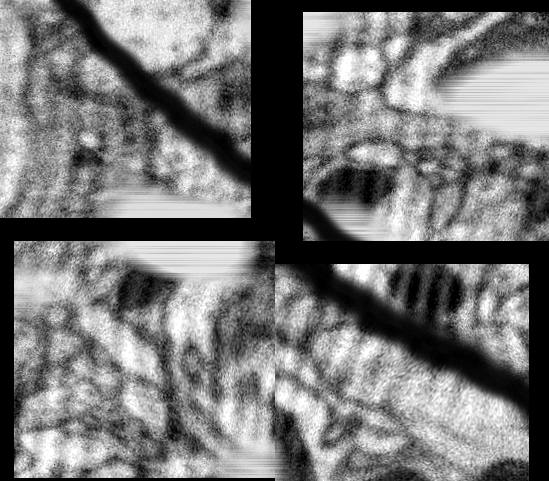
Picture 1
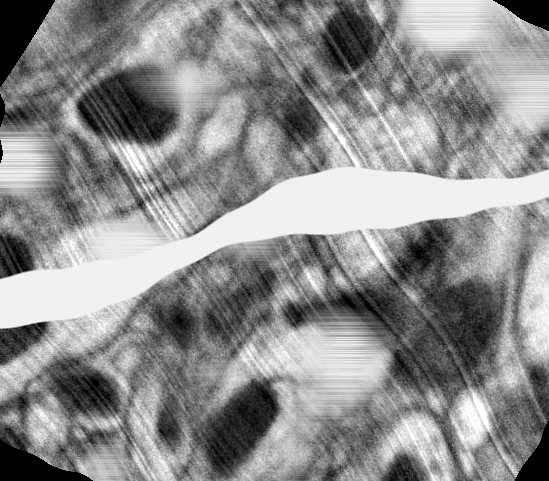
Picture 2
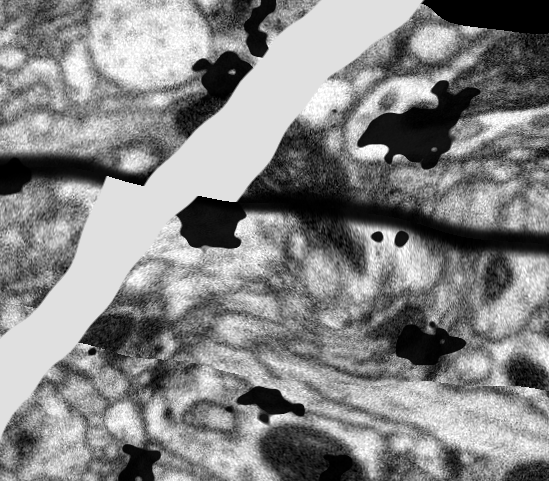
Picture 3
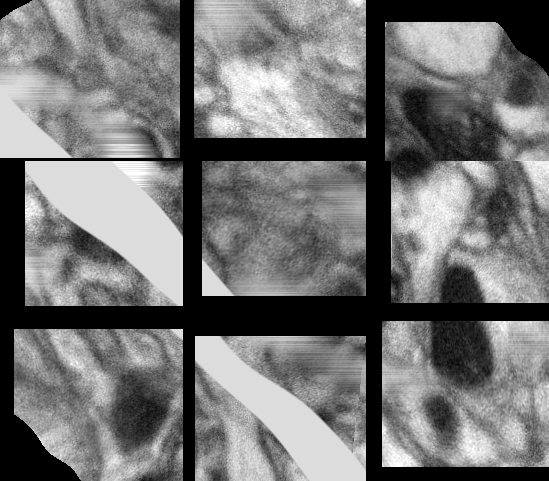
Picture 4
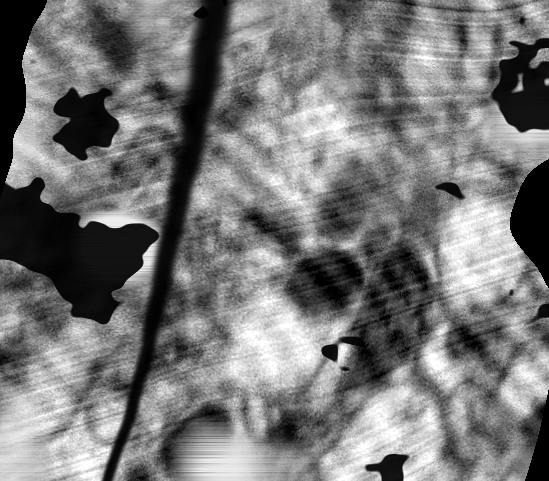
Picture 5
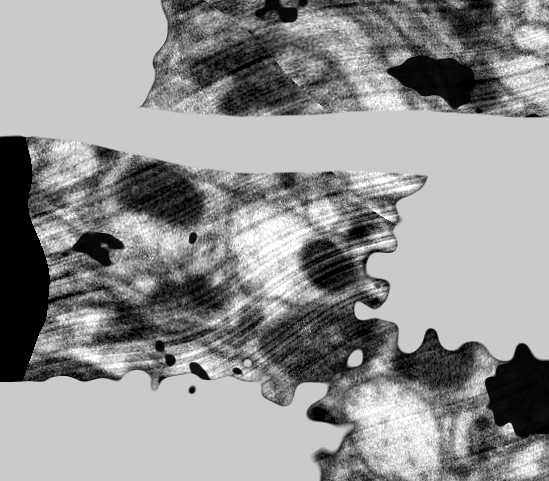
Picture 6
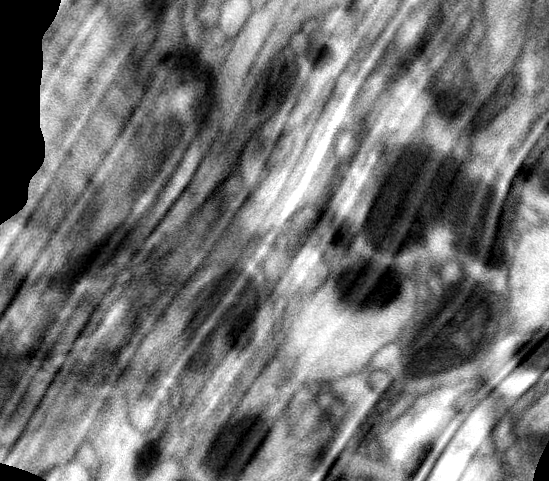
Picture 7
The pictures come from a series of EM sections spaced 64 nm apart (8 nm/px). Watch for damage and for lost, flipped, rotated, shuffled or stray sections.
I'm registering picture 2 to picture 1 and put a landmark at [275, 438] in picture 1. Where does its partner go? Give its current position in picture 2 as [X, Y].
[154, 108]

